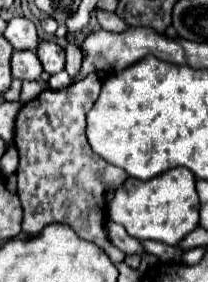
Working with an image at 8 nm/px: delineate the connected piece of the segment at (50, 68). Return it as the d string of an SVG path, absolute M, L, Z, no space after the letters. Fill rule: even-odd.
M40 42L38 44L38 58L44 66L44 72L48 72L50 76L56 72L64 70L64 48L56 42Z

